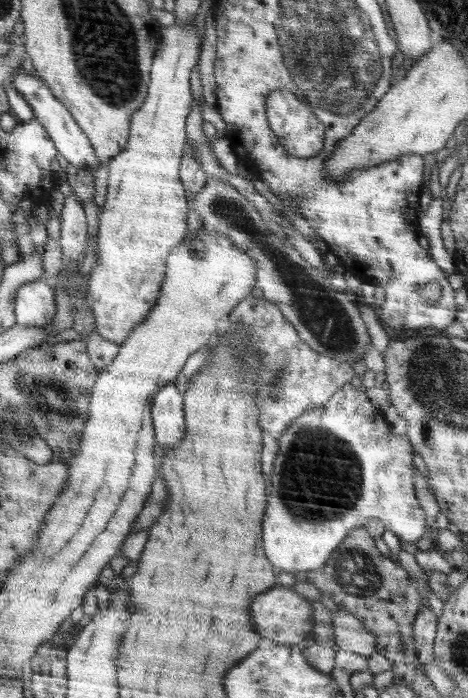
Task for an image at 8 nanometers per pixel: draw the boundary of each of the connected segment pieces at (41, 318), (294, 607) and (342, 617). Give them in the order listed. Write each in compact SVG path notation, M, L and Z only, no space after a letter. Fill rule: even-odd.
M42 279L25 284L17 297L17 322L24 326L48 328L58 316L57 289Z
M282 586L258 596L250 612L254 612L254 624L258 624L258 632L262 632L264 638L270 638L276 644L296 645L296 642L304 642L304 638L308 638L308 632L315 623L312 620L312 607L301 593L297 593L290 586Z
M342 608L331 613L336 649L348 650L366 658L370 654L379 652L375 635L367 631L367 628L357 616L344 611Z

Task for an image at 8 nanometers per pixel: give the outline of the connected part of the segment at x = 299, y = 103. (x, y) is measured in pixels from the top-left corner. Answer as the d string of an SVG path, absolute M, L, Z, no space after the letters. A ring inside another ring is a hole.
M274 90L268 94L266 118L278 140L290 155L305 159L316 156L322 150L325 141L325 126L313 113L309 103L289 90Z

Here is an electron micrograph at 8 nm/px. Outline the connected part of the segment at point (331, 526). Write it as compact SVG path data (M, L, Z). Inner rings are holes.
M346 381L330 398L329 402L323 407L313 408L301 414L294 419L289 427L284 431L284 436L280 435L277 439L279 442L278 454L275 458L276 470L272 472L270 484L270 512L266 512L266 556L270 556L270 560L274 560L274 566L278 566L284 572L313 571L317 568L324 567L337 547L347 538L351 530L355 528L366 527L372 518L378 518L385 526L385 530L394 532L401 540L416 543L426 532L426 518L424 512L418 504L418 498L414 494L414 475L412 470L412 454L416 456L412 450L412 444L405 435L390 434L390 426L384 420L384 414L374 408L374 405L366 398L364 392L356 390L350 385L350 381Z

